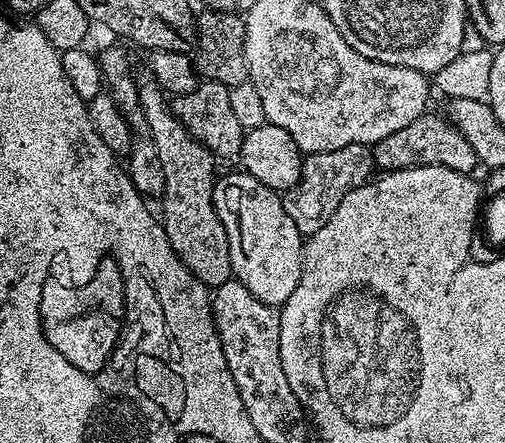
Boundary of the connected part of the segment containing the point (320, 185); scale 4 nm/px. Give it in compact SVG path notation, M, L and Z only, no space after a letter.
M348 144L348 148L305 155L301 180L293 188L285 191L282 199L292 224L296 224L303 236L320 232L320 228L324 228L324 224L332 220L332 212L340 208L340 200L344 200L346 193L371 181L375 170L373 149L364 144Z

